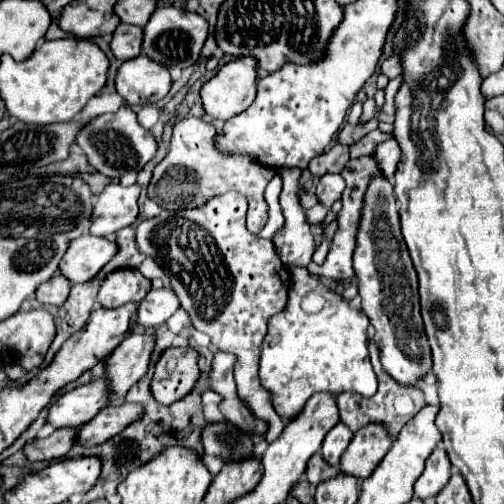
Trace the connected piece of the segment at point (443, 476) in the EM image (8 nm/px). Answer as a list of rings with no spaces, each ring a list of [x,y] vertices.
[[[442,446],[434,448],[434,452],[426,460],[426,468],[414,484],[418,498],[436,496],[450,480],[450,460],[446,458],[446,450]]]

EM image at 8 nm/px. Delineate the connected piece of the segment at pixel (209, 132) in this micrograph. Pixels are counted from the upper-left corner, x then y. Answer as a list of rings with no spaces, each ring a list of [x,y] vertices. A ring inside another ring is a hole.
[[[184,118],[174,126],[170,152],[166,158],[154,168],[148,196],[166,210],[178,210],[178,208],[194,208],[202,206],[202,202],[210,200],[216,194],[224,194],[230,188],[238,190],[248,198],[248,216],[246,216],[246,228],[250,234],[258,234],[266,220],[268,220],[268,206],[264,202],[264,188],[272,180],[274,172],[264,170],[264,166],[258,166],[256,162],[250,162],[250,158],[222,158],[218,156],[218,150],[214,150],[214,126],[204,122],[202,118]]]

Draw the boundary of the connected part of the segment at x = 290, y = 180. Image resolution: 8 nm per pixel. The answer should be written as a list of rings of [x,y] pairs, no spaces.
[[[286,168],[278,170],[284,180],[279,203],[286,226],[274,236],[274,246],[278,246],[278,256],[282,262],[290,268],[294,266],[308,266],[312,260],[312,254],[316,250],[316,242],[312,238],[310,226],[306,222],[304,210],[298,202],[298,190],[300,190],[300,170],[298,168]]]

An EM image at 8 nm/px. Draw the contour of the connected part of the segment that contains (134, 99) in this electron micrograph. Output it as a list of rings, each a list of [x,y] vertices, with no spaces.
[[[146,54],[122,62],[116,72],[116,90],[130,104],[154,104],[170,90],[172,78],[166,66],[150,62]]]

